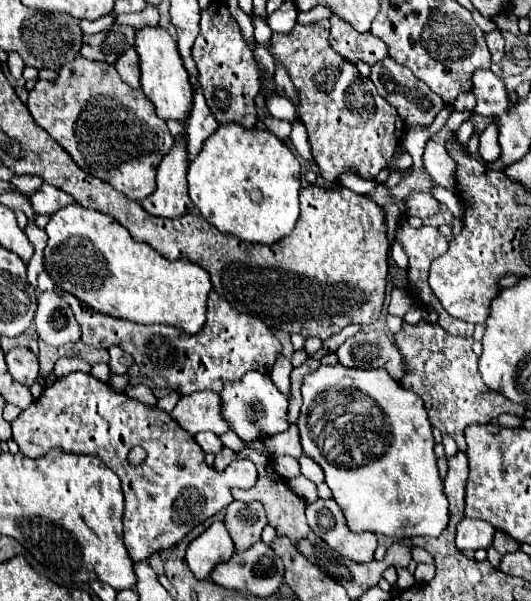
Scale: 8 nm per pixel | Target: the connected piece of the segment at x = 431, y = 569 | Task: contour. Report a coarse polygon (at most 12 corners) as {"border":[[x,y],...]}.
{"border":[[418,564],[414,573],[417,585],[429,583],[436,574],[434,564]]}

